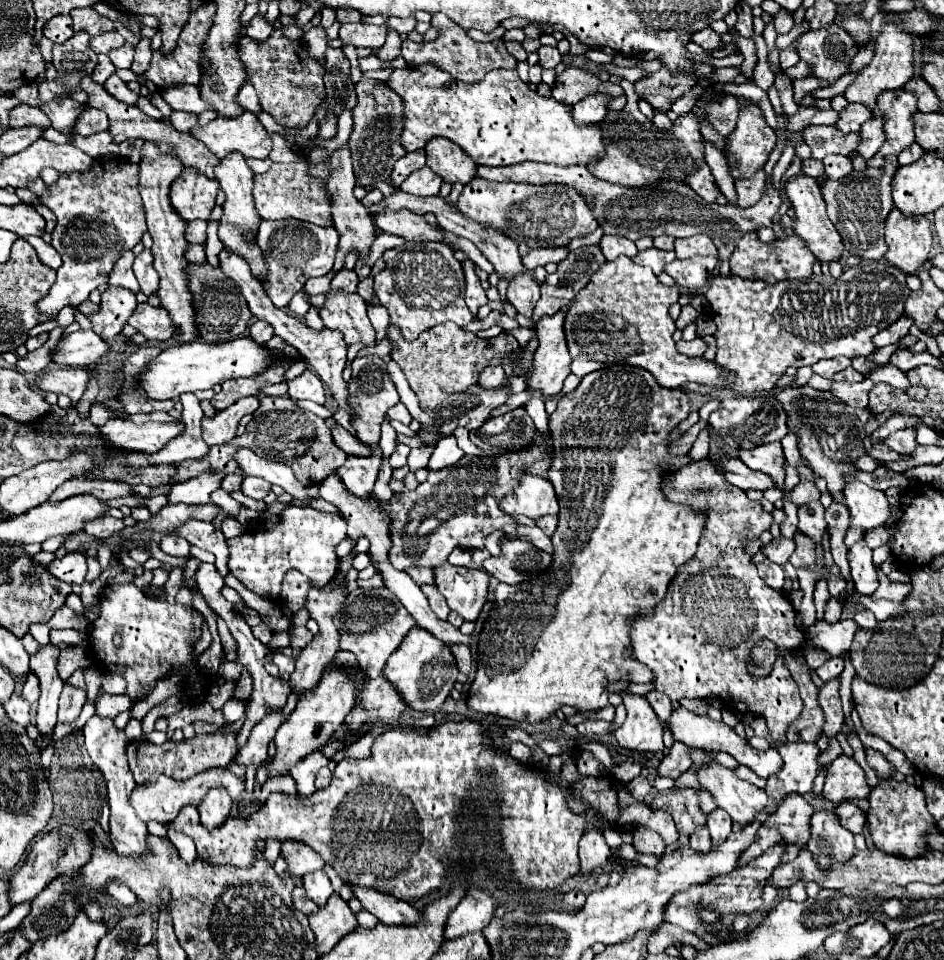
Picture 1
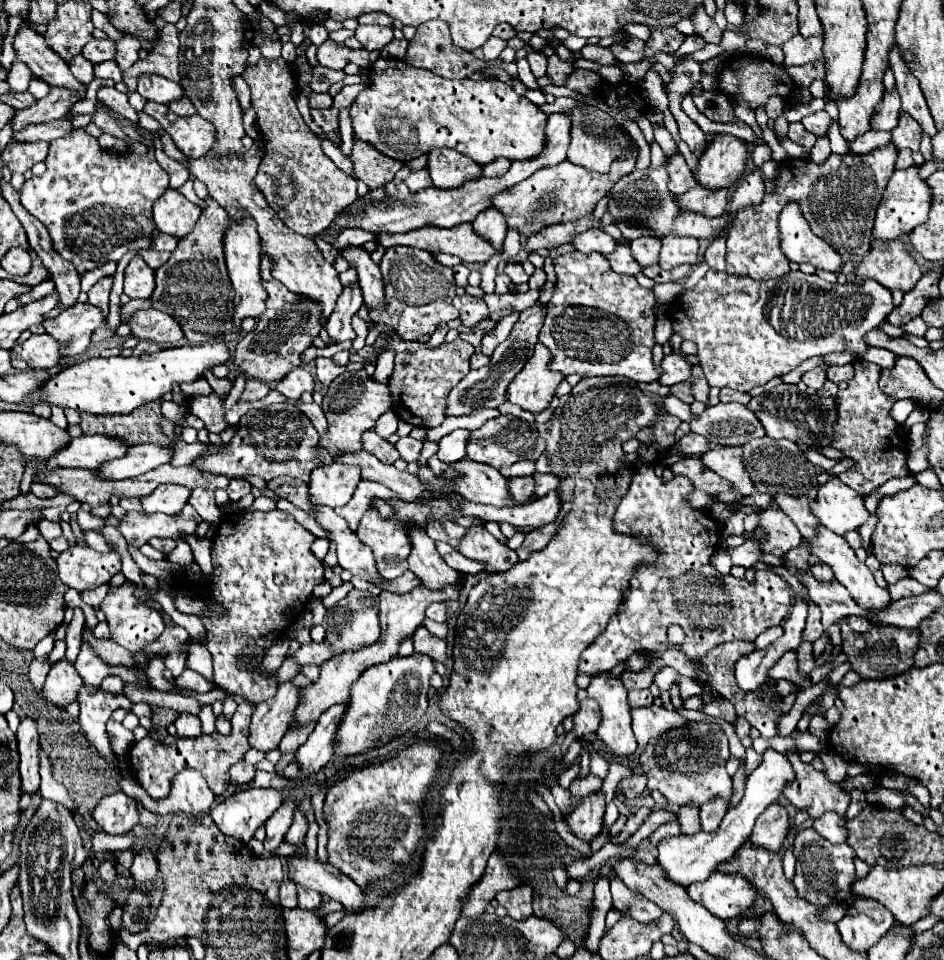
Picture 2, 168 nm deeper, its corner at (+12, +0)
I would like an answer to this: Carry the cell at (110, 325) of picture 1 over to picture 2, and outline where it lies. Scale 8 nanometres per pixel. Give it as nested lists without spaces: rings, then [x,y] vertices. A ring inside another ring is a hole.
[[[76,304],[74,308],[64,310],[52,320],[44,320],[42,326],[58,344],[62,344],[62,356],[84,354],[90,336],[98,324],[102,324],[102,312],[90,304]]]

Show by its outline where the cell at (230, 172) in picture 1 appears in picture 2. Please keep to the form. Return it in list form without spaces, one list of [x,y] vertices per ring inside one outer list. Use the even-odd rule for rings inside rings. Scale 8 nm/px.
[[[246,218],[242,222],[230,220],[230,230],[226,232],[226,238],[224,238],[224,254],[226,254],[228,274],[236,290],[232,322],[234,322],[234,328],[240,330],[242,320],[260,316],[266,304],[266,290],[262,288],[262,278],[260,278],[260,242],[258,242],[256,224],[252,218]]]

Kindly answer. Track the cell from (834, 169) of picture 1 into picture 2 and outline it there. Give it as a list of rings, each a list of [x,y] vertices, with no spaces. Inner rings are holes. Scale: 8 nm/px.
[[[820,136],[818,138],[818,142],[814,144],[814,148],[810,150],[810,158],[814,160],[814,162],[824,162],[828,156],[830,156],[830,142],[828,142],[828,136]]]

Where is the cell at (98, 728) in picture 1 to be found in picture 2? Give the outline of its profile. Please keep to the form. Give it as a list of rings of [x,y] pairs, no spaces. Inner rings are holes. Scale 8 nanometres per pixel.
[[[86,686],[78,690],[76,702],[80,704],[80,726],[88,738],[88,742],[104,756],[108,762],[118,762],[110,748],[110,740],[106,734],[106,722],[116,708],[132,708],[132,702],[124,694],[112,694],[102,690],[100,686]]]

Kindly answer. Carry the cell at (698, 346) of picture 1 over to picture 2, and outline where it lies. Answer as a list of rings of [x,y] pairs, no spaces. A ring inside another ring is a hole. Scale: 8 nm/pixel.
[[[672,352],[668,356],[664,356],[662,360],[662,378],[658,380],[664,386],[674,386],[678,382],[684,382],[690,378],[690,370],[692,366],[684,360],[684,354],[680,352]]]

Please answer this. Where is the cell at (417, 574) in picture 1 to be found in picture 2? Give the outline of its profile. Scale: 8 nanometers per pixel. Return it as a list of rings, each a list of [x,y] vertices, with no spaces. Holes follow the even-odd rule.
[[[406,570],[406,574],[402,574],[402,576],[396,578],[396,580],[384,580],[384,582],[380,584],[380,588],[382,588],[382,590],[388,590],[388,592],[394,592],[394,594],[406,594],[406,592],[418,588],[420,584],[422,584],[422,582],[418,582],[418,578],[416,578],[410,570]]]

